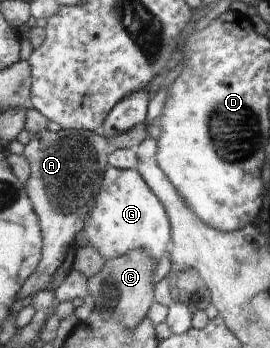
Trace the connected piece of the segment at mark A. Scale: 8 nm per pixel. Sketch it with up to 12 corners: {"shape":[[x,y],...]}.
{"shape":[[100,132],[30,135],[43,266],[19,300],[75,270],[110,153]]}

